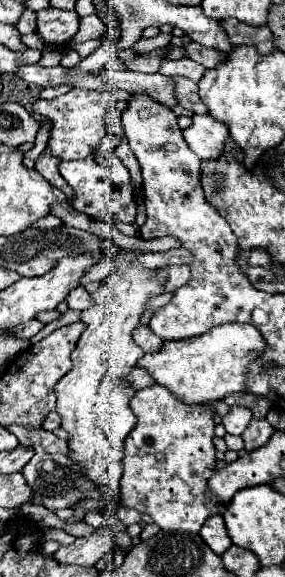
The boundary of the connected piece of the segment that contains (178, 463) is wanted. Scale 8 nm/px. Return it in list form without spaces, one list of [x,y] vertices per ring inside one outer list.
[[[153,384],[145,390],[135,392],[131,398],[131,410],[137,416],[135,428],[125,440],[125,458],[123,458],[123,478],[121,478],[121,498],[123,506],[135,508],[141,514],[149,514],[161,530],[185,530],[199,532],[203,522],[213,514],[223,514],[227,502],[221,502],[211,490],[207,480],[215,474],[215,446],[213,446],[213,406],[187,406],[175,398],[167,388]]]

